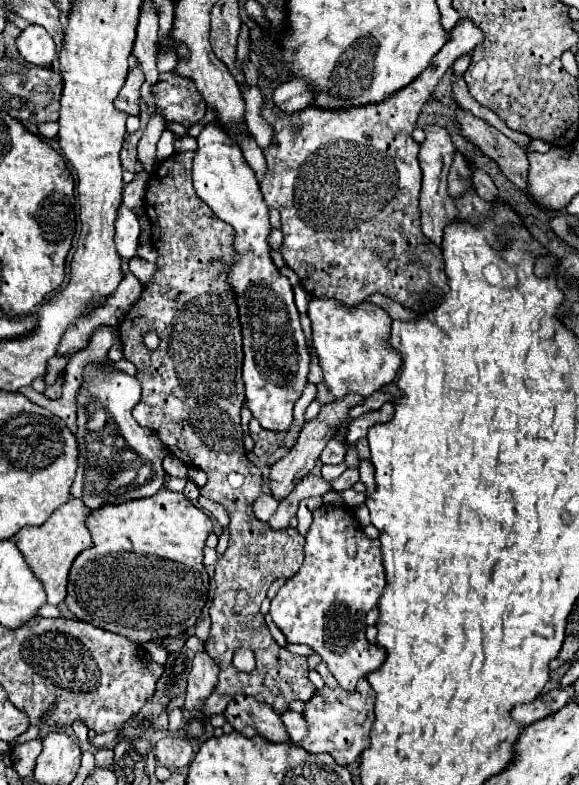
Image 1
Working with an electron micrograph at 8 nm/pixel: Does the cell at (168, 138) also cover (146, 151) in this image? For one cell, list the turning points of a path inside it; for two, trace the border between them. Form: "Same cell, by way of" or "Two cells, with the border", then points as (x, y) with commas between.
Two cells, with the border (159, 161), (156, 156), (157, 145), (160, 141), (161, 135), (164, 133), (165, 130)

